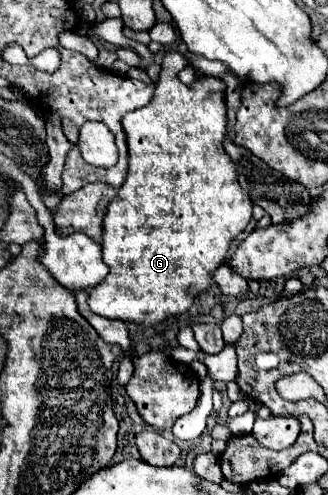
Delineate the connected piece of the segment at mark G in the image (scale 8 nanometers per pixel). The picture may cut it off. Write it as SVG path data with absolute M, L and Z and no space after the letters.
M168 50L164 54L162 60L162 70L160 70L160 78L156 82L156 90L154 90L154 98L144 106L138 108L134 112L128 112L122 118L122 128L126 134L126 144L128 144L128 176L126 182L118 188L116 196L112 198L112 202L108 204L108 212L104 218L104 240L102 240L102 258L104 262L110 266L108 276L90 290L90 310L106 316L106 318L114 318L114 320L122 320L122 322L138 322L138 324L158 324L168 316L174 314L182 314L188 310L188 306L192 304L194 296L200 294L202 290L208 290L208 286L214 282L212 274L214 270L224 262L230 242L232 238L236 238L252 220L252 202L250 196L242 190L240 182L238 182L238 174L236 174L236 166L232 162L232 158L224 152L224 134L226 134L226 84L220 78L214 76L200 76L192 82L192 84L184 84L178 78L178 72L184 70L186 66L190 66L190 62L176 50Z

